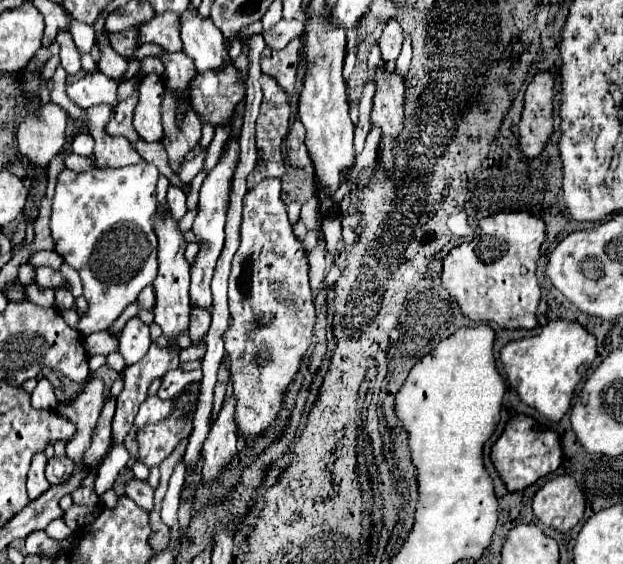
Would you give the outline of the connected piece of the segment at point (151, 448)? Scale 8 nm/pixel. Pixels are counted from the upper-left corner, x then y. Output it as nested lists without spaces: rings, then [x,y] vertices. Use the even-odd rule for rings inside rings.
[[[192,382],[188,388],[192,390],[192,396],[190,396],[190,404],[186,406],[186,410],[178,410],[166,420],[138,430],[138,460],[142,460],[148,468],[158,466],[166,456],[170,456],[170,452],[178,446],[182,438],[190,436],[192,424],[184,422],[182,416],[194,406],[198,398],[200,382]]]

